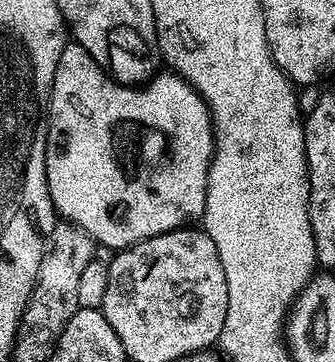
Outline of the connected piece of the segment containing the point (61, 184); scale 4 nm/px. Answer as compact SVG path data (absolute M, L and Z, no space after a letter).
M76 42L66 43L63 54L59 54L59 66L55 66L55 78L49 95L49 114L47 117L47 150L45 151L45 169L47 170L47 190L51 194L53 211L62 221L74 224L76 228L89 235L98 245L112 250L129 248L152 236L164 232L173 232L200 221L205 215L207 202L207 174L213 161L213 119L205 99L191 87L185 79L172 70L161 70L153 79L145 81L143 86L118 84L105 69L83 50Z

